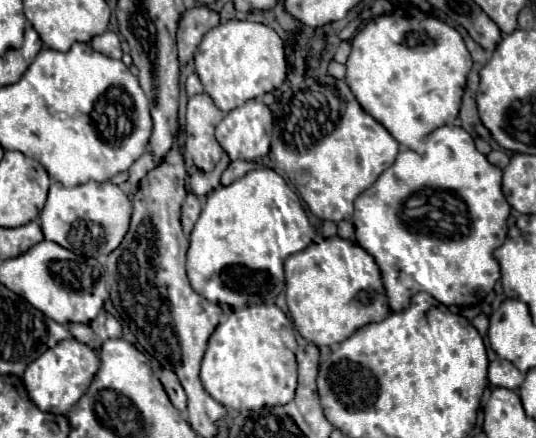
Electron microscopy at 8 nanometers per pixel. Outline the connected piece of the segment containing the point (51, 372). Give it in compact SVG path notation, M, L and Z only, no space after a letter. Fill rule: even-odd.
M67 338L67 340L61 340L55 348L49 348L47 352L43 352L35 362L31 362L25 370L23 382L31 400L41 412L65 416L85 394L97 368L99 368L99 356L95 354L95 350L91 350L83 342L77 342L75 338Z

